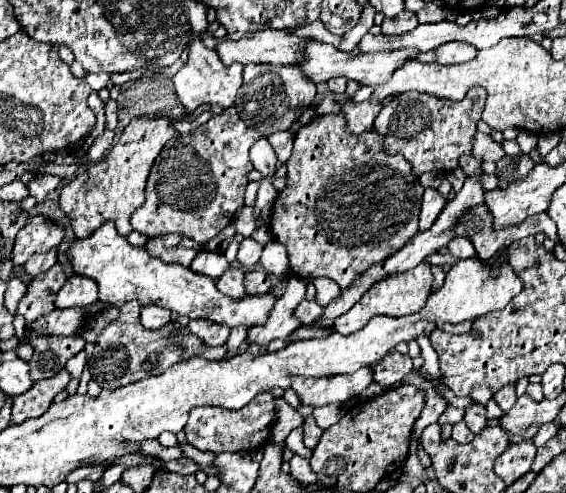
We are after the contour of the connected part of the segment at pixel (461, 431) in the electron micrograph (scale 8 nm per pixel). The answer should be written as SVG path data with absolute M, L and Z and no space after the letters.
M461 421L461 423L455 423L455 425L453 425L451 437L453 437L457 443L469 443L475 435L473 435L473 433L469 431L469 427L465 427L465 423Z

